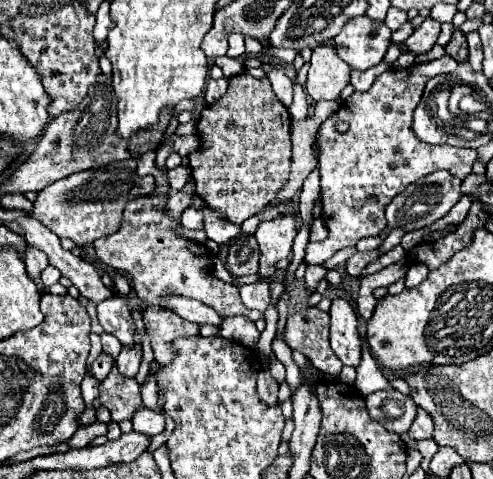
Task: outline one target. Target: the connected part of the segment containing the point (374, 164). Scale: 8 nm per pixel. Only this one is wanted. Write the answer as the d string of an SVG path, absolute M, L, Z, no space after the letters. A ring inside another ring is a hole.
M442 56L438 60L412 64L410 68L390 68L382 72L368 92L354 92L346 98L336 114L332 114L318 130L316 144L318 144L318 166L320 166L320 184L322 184L322 220L328 228L328 238L318 244L306 246L306 262L308 264L322 264L326 258L334 256L338 250L356 246L356 242L364 236L378 236L386 226L384 208L392 202L396 194L400 194L406 184L416 182L420 176L426 176L434 170L450 170L454 176L464 178L472 172L472 164L476 162L474 148L454 148L450 145L431 145L420 142L412 132L412 110L418 106L422 90L430 78L442 72L454 72L458 62L450 56ZM346 122L348 132L338 132L336 124Z

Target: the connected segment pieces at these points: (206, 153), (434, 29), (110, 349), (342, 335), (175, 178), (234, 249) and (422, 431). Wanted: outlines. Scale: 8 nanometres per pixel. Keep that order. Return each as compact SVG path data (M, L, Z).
M246 72L230 78L228 92L206 106L198 120L204 150L190 152L196 192L206 208L234 224L242 224L274 202L290 174L290 114L276 98L270 80L256 80Z
M426 18L422 22L422 26L416 28L412 32L412 36L406 40L408 50L414 52L414 54L428 52L436 44L436 40L438 40L438 32L440 32L440 22L434 20L434 18Z
M102 334L100 338L102 338L102 350L106 354L112 354L116 358L120 354L120 350L122 350L122 346L118 344L118 340L114 336L108 336L108 334Z
M336 298L330 306L330 346L344 366L360 364L360 336L356 330L356 314L352 306Z
M178 166L174 170L168 170L168 180L170 180L170 186L172 188L176 188L176 190L184 188L184 184L188 180L188 170L184 166Z
M250 236L248 240L242 240L242 242L234 242L228 248L224 266L226 266L226 270L230 274L236 274L236 276L256 274L256 268L258 268L258 248L256 248L254 236Z
M418 408L416 420L414 420L414 424L410 426L408 436L410 436L412 440L426 440L426 438L432 438L432 418L430 418L428 412L424 412L422 408Z

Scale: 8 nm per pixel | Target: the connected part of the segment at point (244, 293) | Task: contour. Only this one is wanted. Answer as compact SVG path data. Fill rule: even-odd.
M259 280L252 284L245 284L239 287L239 293L242 302L248 308L256 308L260 312L266 312L266 308L272 304L270 298L270 286L265 280ZM252 294L252 296L250 296ZM266 302L266 304L264 304Z

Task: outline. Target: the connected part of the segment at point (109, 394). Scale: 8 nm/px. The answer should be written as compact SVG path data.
M114 366L112 372L100 382L100 404L110 410L114 422L132 420L134 412L142 406L140 386L134 378L120 376L118 368Z

